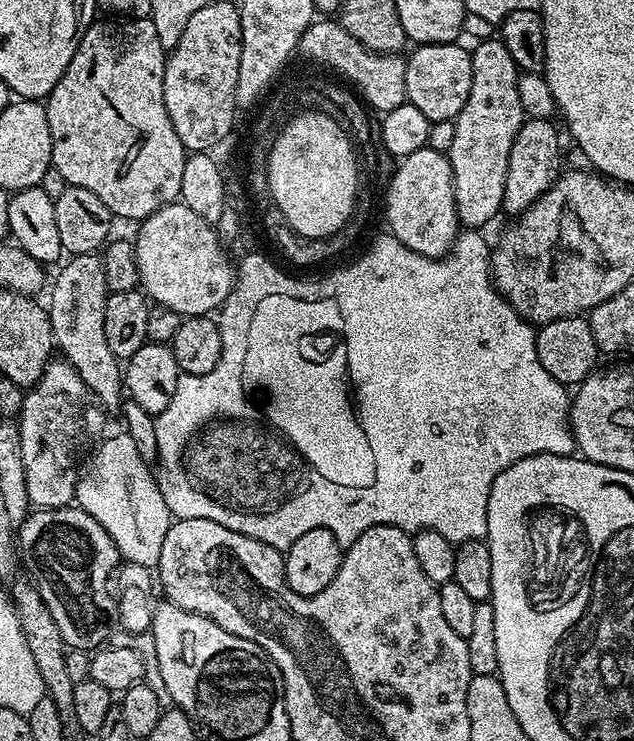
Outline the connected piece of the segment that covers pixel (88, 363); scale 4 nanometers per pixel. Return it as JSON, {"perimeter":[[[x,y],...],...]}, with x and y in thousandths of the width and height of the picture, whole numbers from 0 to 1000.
{"perimeter":[[[153,341],[114,345],[79,386],[79,424],[85,464],[98,472],[99,484],[110,490],[153,544],[172,560],[188,560],[194,552],[194,498],[167,460],[166,408],[170,401],[162,350]]]}

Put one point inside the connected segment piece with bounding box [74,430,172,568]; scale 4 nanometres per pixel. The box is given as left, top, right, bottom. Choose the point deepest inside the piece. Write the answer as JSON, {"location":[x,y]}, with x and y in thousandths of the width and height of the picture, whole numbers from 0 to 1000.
{"location":[192,668]}

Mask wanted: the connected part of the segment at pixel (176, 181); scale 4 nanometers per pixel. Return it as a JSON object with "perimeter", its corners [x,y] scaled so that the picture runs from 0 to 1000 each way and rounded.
{"perimeter":[[[238,24],[153,26],[129,46],[104,100],[91,105],[91,116],[73,131],[82,225],[91,228],[107,251],[142,256],[161,267],[178,293],[224,300],[256,278],[284,270],[287,224],[293,202],[274,181],[274,165],[262,154],[262,132],[256,127],[262,66],[249,57]]]}

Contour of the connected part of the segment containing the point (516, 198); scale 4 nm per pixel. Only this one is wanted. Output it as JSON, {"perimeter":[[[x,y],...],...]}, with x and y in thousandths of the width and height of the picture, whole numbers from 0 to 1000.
{"perimeter":[[[828,161],[804,197],[804,219],[798,224],[797,287],[819,289],[831,283],[844,270],[866,259],[885,236],[883,184],[869,161]]]}

